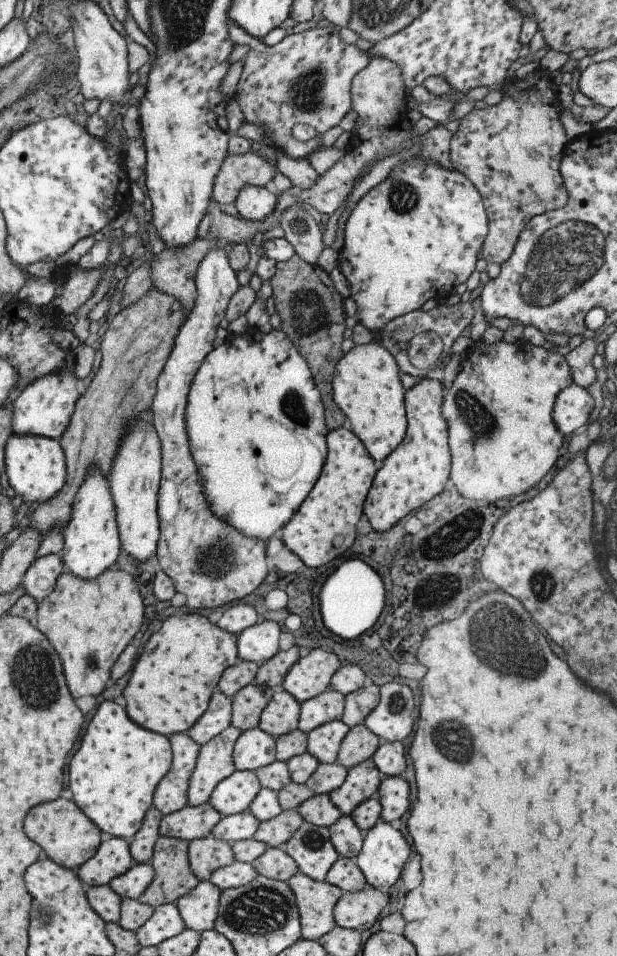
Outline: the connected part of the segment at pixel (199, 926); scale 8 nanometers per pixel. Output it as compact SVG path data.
M198 881L174 903L186 928L200 933L214 928L219 897L220 890L211 882Z

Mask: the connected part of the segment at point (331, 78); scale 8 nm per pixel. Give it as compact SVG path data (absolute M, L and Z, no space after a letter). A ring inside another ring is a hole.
M230 20L227 26L228 37L235 45L247 44L249 51L243 56L243 66L236 85L235 100L244 116L245 122L263 126L265 136L272 140L275 149L281 149L294 159L305 159L311 155L320 145L319 136L325 134L329 128L339 124L339 120L352 109L350 82L353 76L362 68L365 68L371 57L354 45L344 44L337 37L333 26L314 28L300 33L285 35L275 45L265 45L261 39L246 33ZM295 124L307 124L317 132L317 136L299 142L291 135L291 127Z

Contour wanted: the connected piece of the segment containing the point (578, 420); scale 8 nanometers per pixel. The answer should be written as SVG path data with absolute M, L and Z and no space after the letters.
M574 383L562 388L556 395L552 406L552 421L555 428L567 436L579 426L587 423L593 406L591 396Z

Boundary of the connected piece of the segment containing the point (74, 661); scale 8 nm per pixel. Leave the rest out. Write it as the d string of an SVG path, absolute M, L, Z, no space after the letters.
M117 566L106 568L95 579L85 580L76 577L69 571L59 573L56 576L53 588L36 603L35 622L33 625L37 630L45 634L45 638L53 644L55 652L61 658L61 666L65 672L67 688L73 698L79 696L95 696L105 689L105 682L109 678L109 668L117 660L117 656L123 652L127 642L139 632L143 616L148 616L141 603L141 594L133 576Z

